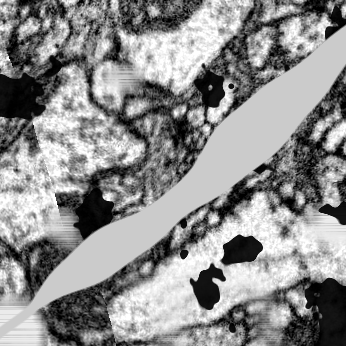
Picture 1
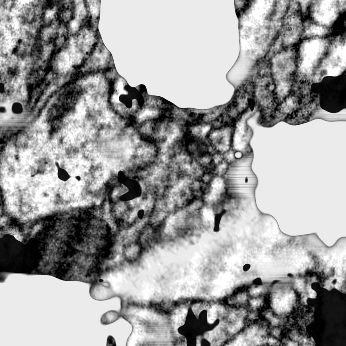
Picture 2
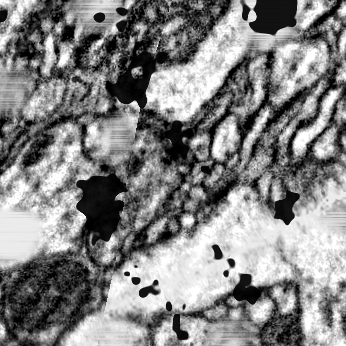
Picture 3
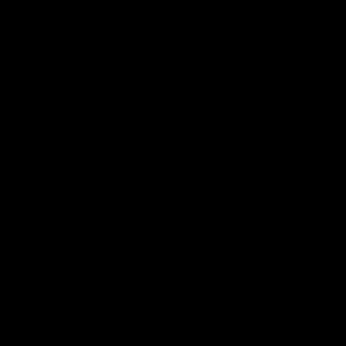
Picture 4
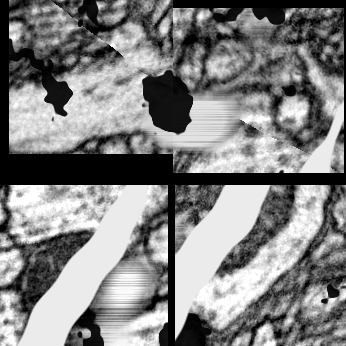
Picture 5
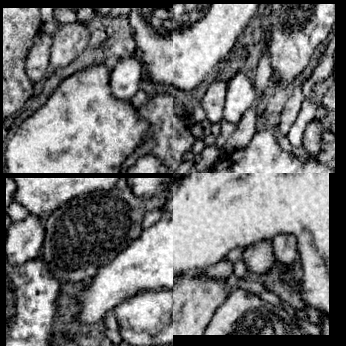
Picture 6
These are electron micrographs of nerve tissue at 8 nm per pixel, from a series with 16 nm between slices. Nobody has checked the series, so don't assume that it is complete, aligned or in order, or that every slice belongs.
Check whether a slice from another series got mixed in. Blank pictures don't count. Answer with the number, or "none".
none

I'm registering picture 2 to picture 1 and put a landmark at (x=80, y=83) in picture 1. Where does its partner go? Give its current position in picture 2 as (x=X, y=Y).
(x=102, y=90)

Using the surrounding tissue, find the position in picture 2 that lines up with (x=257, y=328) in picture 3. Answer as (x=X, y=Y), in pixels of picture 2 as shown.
(x=276, y=318)

